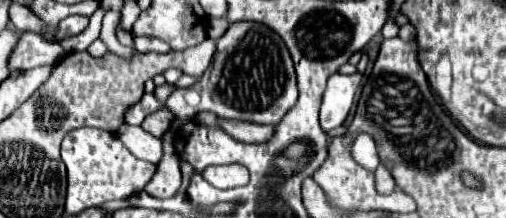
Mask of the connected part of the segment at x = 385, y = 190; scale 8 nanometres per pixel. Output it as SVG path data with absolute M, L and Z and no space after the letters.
M378 166L376 168L376 172L374 172L374 176L376 176L376 190L378 190L378 194L390 194L390 192L394 192L396 190L396 184L394 184L394 178L390 176L390 172L386 170L386 166Z

